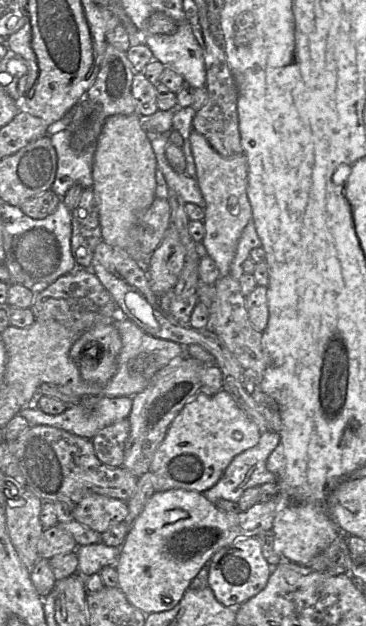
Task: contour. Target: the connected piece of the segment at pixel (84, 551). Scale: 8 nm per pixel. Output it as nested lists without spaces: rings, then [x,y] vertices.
[[[104,543],[77,546],[78,574],[88,577],[99,574],[105,566],[115,566],[120,556],[119,547],[110,547]]]

